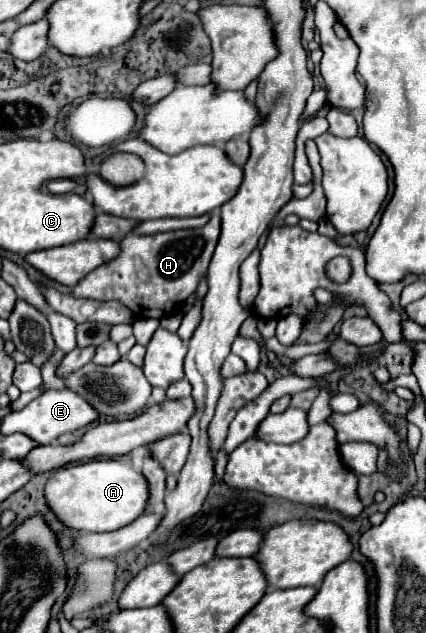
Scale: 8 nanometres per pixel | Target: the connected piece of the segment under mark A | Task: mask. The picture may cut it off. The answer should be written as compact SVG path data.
M94 459L80 465L58 469L46 483L46 499L60 521L84 533L112 531L132 523L144 513L150 499L150 487L144 475L130 461Z

